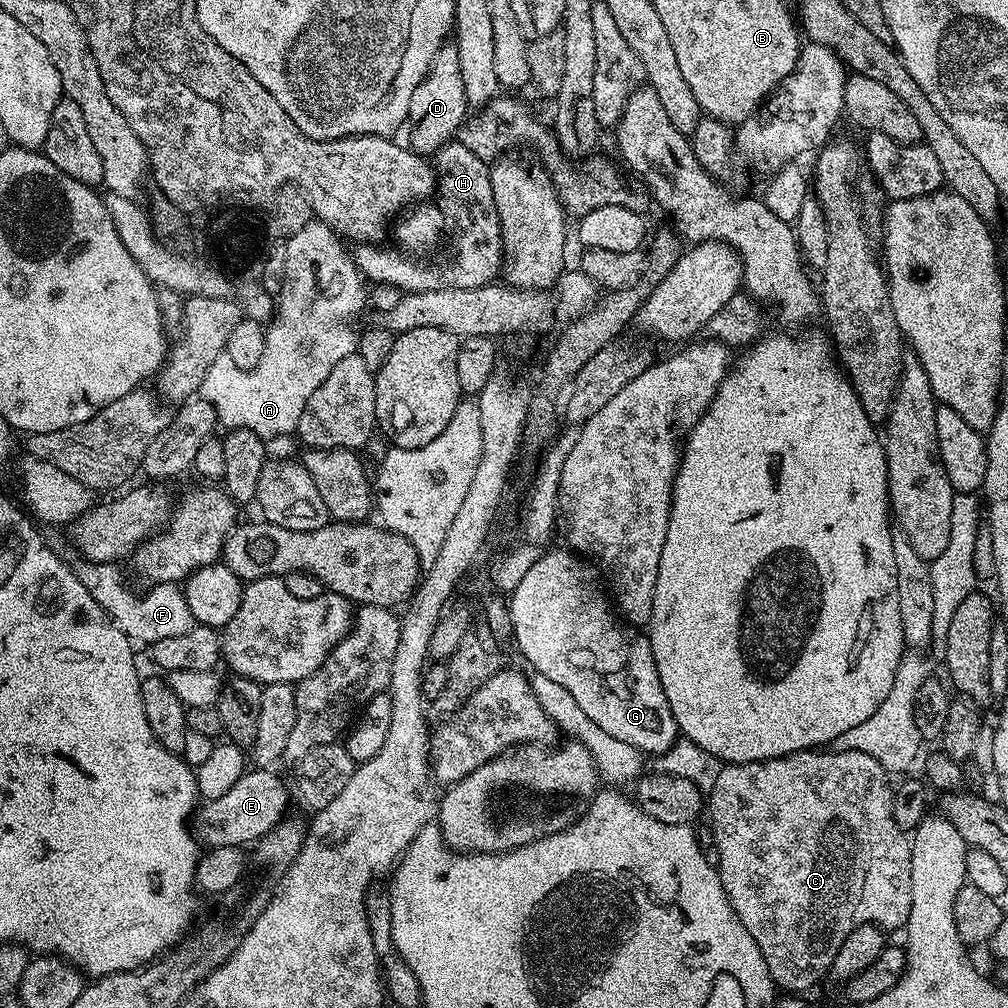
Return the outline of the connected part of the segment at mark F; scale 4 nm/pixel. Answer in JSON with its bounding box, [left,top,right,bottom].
[74,562,197,646]

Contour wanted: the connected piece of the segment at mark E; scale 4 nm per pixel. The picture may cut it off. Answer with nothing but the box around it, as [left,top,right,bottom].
[198,767,290,848]

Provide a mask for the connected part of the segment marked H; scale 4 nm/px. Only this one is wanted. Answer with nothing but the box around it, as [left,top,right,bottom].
[354,142,504,294]

